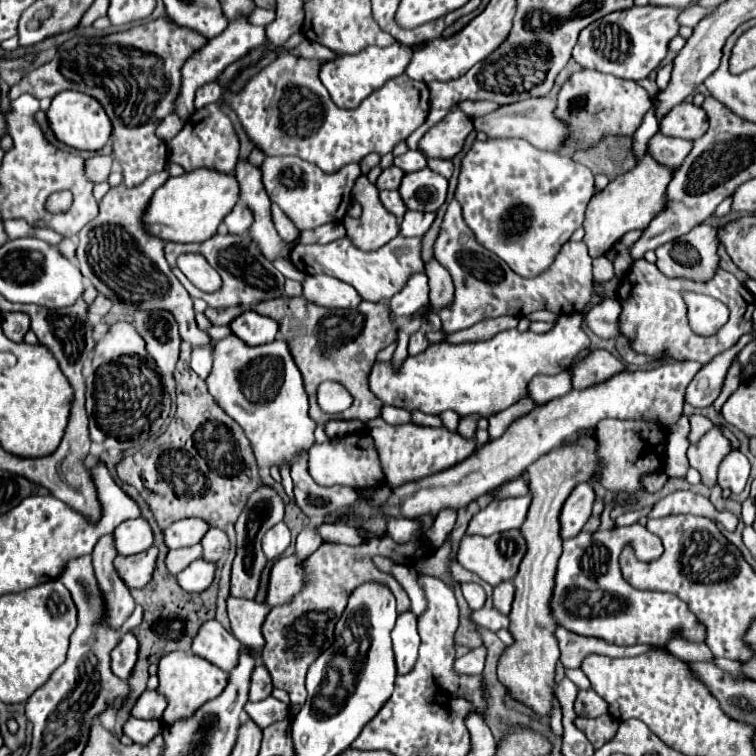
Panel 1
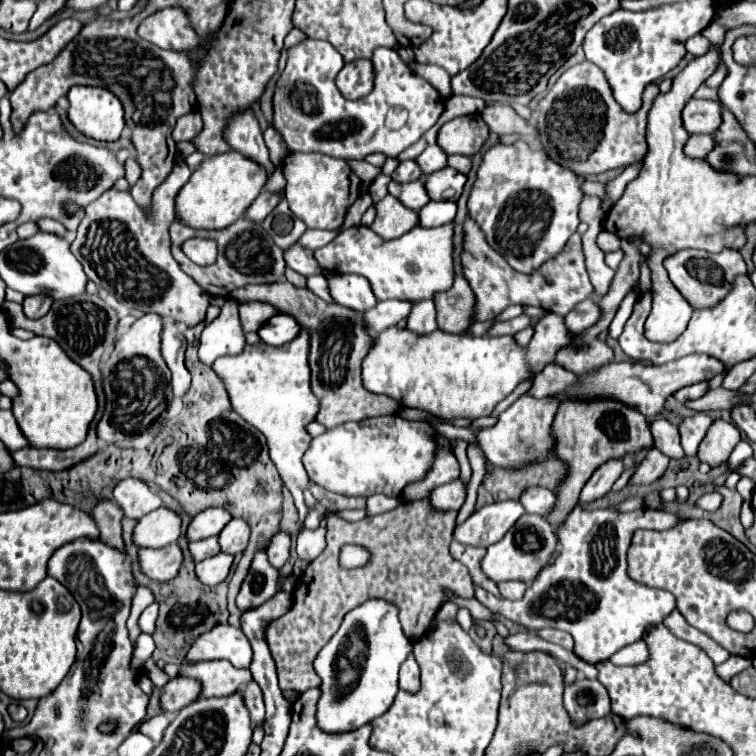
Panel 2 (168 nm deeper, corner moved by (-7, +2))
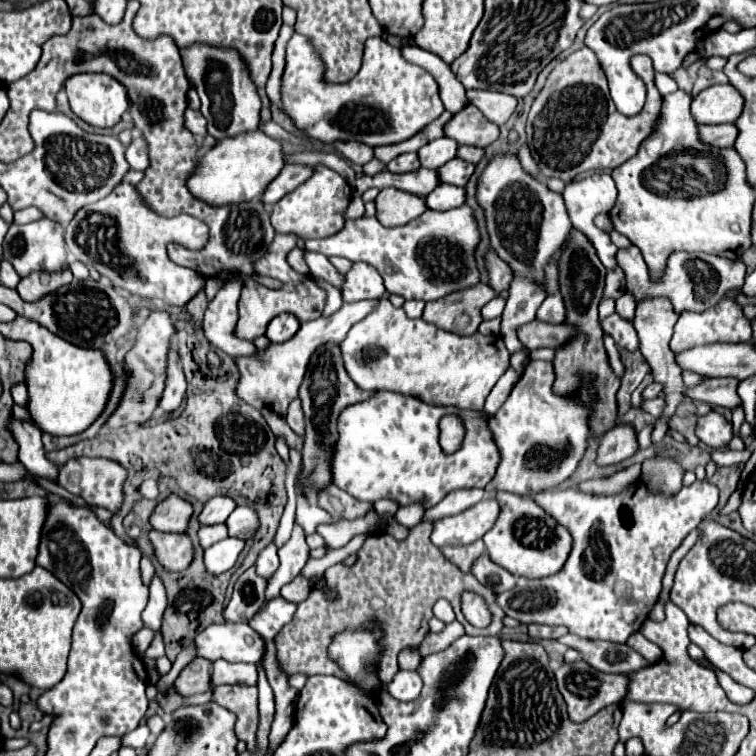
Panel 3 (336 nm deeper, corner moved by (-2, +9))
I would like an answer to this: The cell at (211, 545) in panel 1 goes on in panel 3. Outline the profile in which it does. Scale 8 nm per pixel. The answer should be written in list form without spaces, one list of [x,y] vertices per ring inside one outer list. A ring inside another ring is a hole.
[[[237,506],[231,512],[231,516],[227,518],[227,526],[229,526],[229,536],[249,540],[249,538],[253,538],[253,534],[259,528],[259,516],[253,508]]]

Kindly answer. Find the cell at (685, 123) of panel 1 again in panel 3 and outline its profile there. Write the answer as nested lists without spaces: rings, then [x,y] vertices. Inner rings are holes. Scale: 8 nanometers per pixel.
[[[711,86],[693,98],[691,112],[699,124],[735,122],[743,110],[743,96],[731,86]]]

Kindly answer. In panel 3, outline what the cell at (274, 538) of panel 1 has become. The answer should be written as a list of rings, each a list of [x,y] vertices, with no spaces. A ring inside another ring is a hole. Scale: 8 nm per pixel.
[[[269,544],[269,546],[259,554],[257,564],[255,564],[255,572],[257,572],[261,578],[269,580],[269,578],[273,576],[273,572],[277,570],[277,566],[279,566],[277,548],[275,548],[275,544]]]

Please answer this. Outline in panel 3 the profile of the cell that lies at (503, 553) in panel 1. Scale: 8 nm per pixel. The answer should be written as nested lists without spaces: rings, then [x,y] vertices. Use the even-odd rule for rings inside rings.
[[[497,492],[495,498],[501,506],[501,514],[493,528],[483,536],[491,560],[509,570],[513,576],[545,578],[557,574],[571,552],[573,538],[569,530],[531,498],[523,500],[521,496],[513,496],[509,492]]]

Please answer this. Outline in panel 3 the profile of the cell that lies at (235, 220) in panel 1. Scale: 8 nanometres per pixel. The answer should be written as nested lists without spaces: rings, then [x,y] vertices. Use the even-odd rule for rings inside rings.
[[[285,164],[285,168],[279,172],[279,176],[265,188],[263,192],[263,202],[265,204],[275,204],[281,200],[281,196],[289,194],[295,190],[299,184],[307,182],[313,174],[313,166],[305,164]]]

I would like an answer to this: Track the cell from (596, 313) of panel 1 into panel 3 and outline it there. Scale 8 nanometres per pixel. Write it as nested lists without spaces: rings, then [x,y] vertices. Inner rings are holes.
[[[549,294],[537,310],[537,320],[549,324],[561,324],[563,316],[565,316],[565,308],[559,294]]]

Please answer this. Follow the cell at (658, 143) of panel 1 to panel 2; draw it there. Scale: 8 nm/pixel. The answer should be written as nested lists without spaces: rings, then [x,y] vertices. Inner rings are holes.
[[[690,135],[684,145],[688,157],[704,157],[708,151],[712,151],[712,135]]]

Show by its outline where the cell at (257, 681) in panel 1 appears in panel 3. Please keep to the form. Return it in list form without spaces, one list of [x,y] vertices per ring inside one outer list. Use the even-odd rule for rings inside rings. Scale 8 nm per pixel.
[[[213,686],[213,702],[237,714],[235,736],[247,742],[249,752],[257,752],[257,726],[259,726],[259,708],[257,708],[257,686]]]

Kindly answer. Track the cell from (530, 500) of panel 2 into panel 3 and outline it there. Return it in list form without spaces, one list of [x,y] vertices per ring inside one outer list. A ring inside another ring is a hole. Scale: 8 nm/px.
[[[639,476],[625,490],[617,494],[585,494],[577,488],[569,490],[551,490],[535,496],[535,502],[555,520],[567,524],[571,536],[575,536],[575,548],[563,566],[563,572],[555,576],[547,576],[541,580],[517,578],[513,590],[501,592],[497,596],[499,606],[507,616],[517,618],[523,624],[549,624],[549,626],[567,626],[571,634],[577,634],[587,640],[611,640],[611,642],[627,642],[627,638],[641,628],[647,620],[651,608],[655,606],[661,580],[667,568],[671,554],[681,546],[685,536],[699,526],[701,520],[709,516],[709,512],[717,506],[719,490],[711,482],[693,482],[691,486],[683,486],[677,494],[665,496],[661,492],[653,492],[649,484]]]

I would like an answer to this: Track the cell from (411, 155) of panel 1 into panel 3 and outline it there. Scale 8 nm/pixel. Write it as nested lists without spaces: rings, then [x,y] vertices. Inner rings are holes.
[[[437,138],[437,140],[425,144],[419,150],[421,166],[425,166],[425,168],[441,168],[443,164],[447,164],[449,160],[453,160],[457,156],[457,148],[459,148],[459,144],[455,140]]]

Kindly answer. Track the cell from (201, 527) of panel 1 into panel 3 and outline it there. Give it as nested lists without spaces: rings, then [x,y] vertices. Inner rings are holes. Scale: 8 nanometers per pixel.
[[[229,496],[211,498],[211,500],[207,500],[207,504],[205,504],[205,508],[203,508],[201,516],[199,516],[199,522],[201,524],[219,524],[219,522],[225,522],[235,508],[237,508],[237,504]]]

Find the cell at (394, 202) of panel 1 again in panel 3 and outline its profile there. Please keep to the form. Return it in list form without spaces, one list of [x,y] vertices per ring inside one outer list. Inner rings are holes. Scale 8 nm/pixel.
[[[419,168],[415,172],[405,172],[405,174],[393,174],[387,170],[381,170],[375,176],[363,176],[359,180],[353,182],[353,194],[361,196],[367,188],[399,188],[417,196],[427,196],[429,192],[433,192],[437,186],[441,184],[439,180],[439,172],[437,170],[429,170],[429,168]]]

